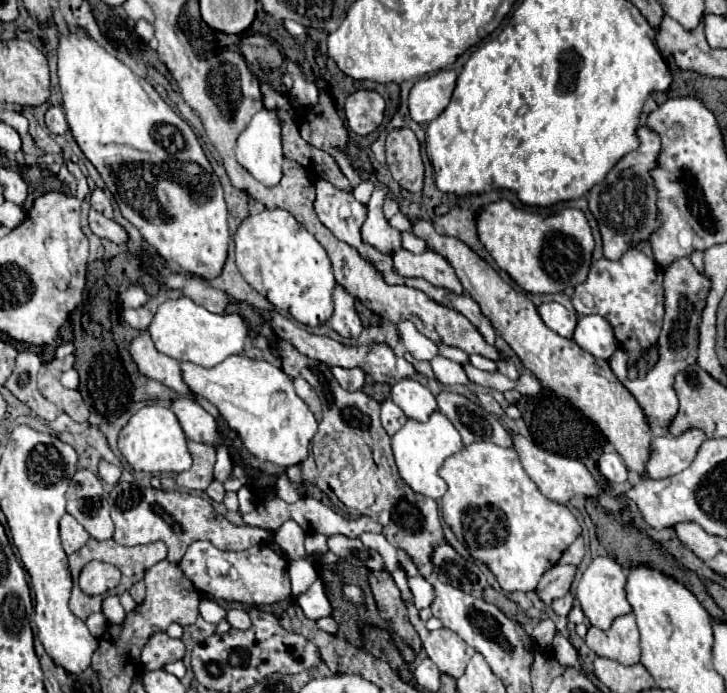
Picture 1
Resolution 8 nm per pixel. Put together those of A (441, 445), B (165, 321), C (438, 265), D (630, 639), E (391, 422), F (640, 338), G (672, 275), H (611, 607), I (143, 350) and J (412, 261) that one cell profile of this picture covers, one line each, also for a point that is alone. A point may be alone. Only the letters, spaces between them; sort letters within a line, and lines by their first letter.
A
B
C J
D
E
F
G
H
I

